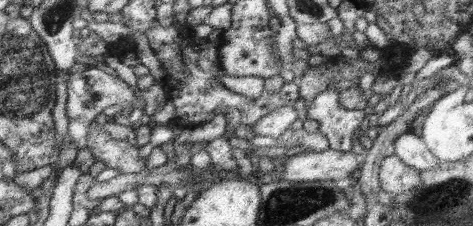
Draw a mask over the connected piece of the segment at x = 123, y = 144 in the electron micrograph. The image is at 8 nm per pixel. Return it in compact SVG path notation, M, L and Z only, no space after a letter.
M95 122L89 126L87 135L89 135L89 138L87 138L87 144L85 145L89 147L91 155L95 156L96 160L104 162L107 167L119 169L120 174L137 174L146 169L147 158L139 156L139 145L131 145L129 141L111 138L105 130L101 130L101 125Z

